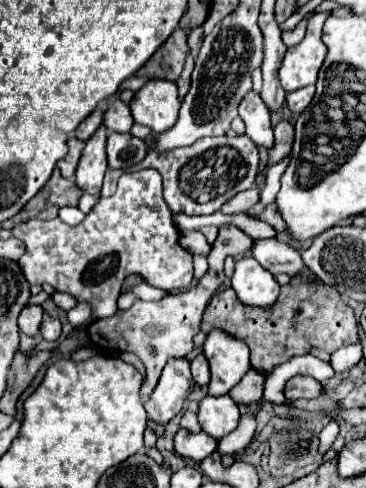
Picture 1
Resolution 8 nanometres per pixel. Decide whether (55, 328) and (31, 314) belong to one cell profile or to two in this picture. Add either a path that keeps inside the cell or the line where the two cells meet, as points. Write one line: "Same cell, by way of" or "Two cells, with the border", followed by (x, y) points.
Two cells, with the border (39, 336), (40, 324), (42, 323), (43, 315), (45, 315)

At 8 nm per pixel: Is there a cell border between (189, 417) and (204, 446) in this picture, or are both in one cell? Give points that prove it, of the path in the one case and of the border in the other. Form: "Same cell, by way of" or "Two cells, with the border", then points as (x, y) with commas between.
Two cells, with the border (182, 428), (185, 428), (186, 430), (189, 430), (193, 433), (198, 433), (199, 431), (201, 431)

